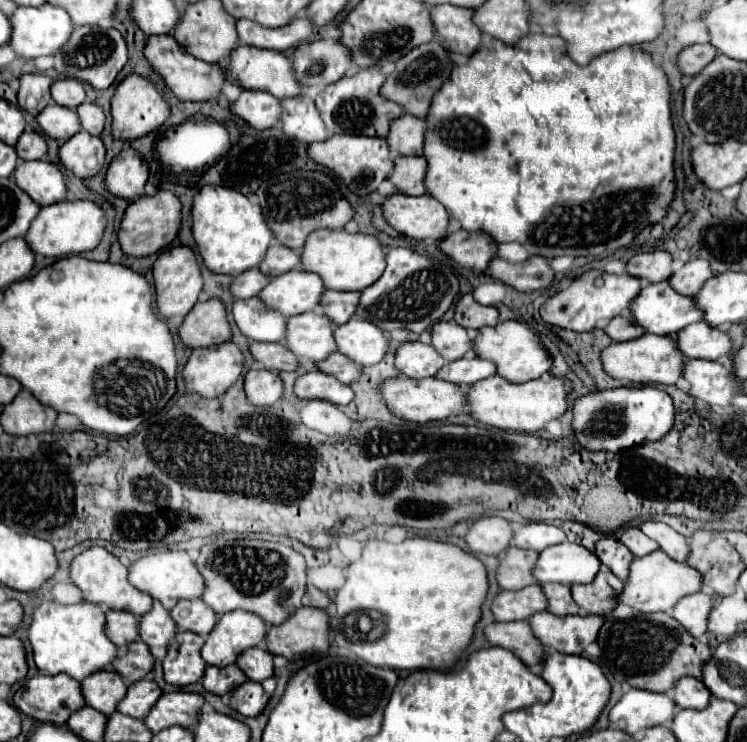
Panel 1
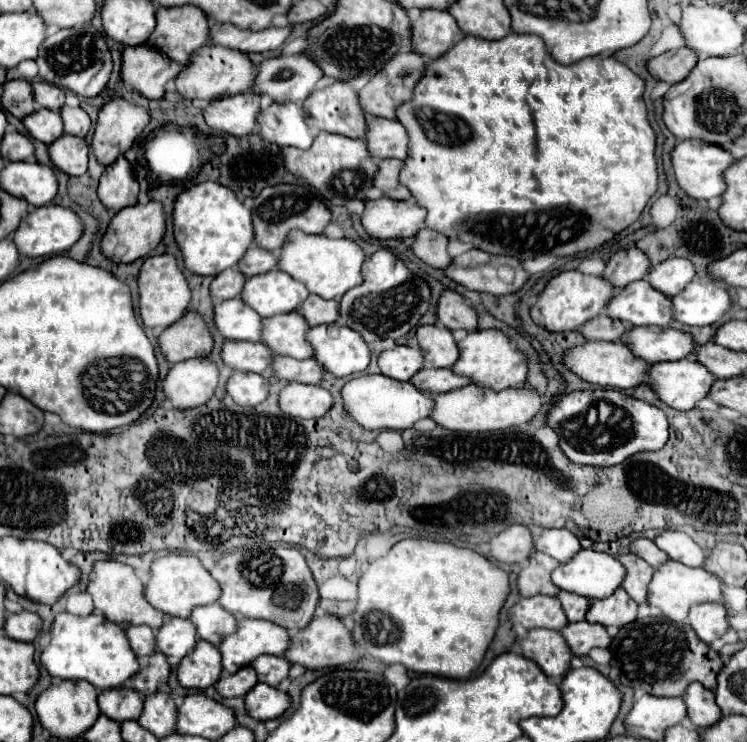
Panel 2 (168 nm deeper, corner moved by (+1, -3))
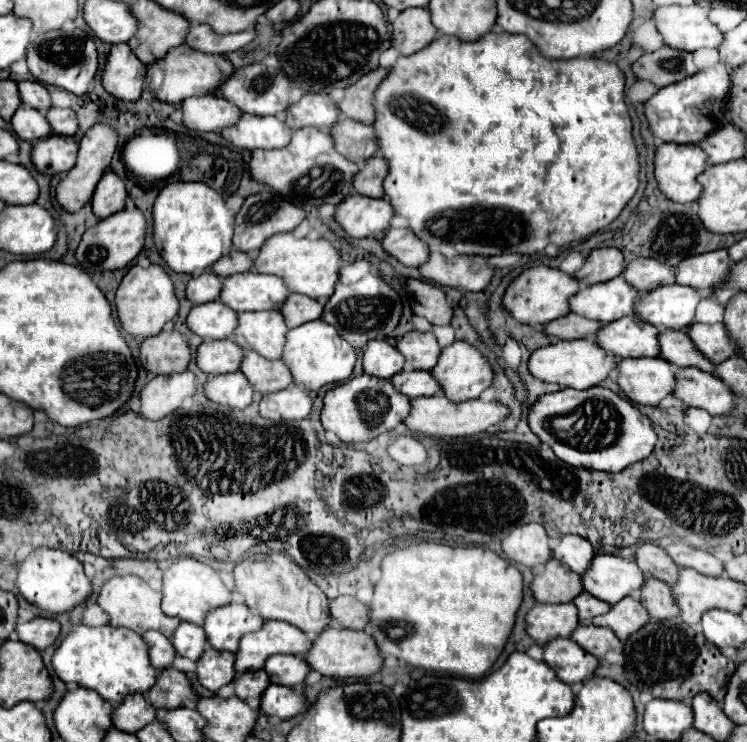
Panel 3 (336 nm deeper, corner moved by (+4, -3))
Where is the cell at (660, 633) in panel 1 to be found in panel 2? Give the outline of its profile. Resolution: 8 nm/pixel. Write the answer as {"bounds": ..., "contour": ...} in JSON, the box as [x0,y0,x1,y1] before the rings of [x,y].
{"bounds":[609,616,723,696],"contour":[[[665,616],[635,620],[619,628],[609,650],[613,654],[611,666],[621,672],[621,684],[629,688],[643,688],[653,696],[683,696],[691,682],[701,682],[705,688],[715,690],[715,678],[723,664],[719,654],[701,642],[691,626],[677,624]]]}

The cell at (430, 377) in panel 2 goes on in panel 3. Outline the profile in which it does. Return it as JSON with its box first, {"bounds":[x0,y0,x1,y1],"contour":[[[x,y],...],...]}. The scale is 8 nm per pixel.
{"bounds":[390,370,442,398],"contour":[[[402,370],[396,376],[392,376],[390,382],[400,394],[404,394],[408,398],[434,396],[434,394],[442,392],[442,388],[432,378],[432,374],[424,372],[424,370]]]}

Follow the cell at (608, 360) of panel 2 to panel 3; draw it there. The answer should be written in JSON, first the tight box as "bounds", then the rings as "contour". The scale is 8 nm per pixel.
{"bounds":[528,340,616,390],"contour":[[[558,340],[554,344],[548,344],[544,348],[538,348],[528,358],[528,370],[534,378],[542,382],[558,384],[560,388],[576,388],[586,390],[592,386],[598,386],[604,378],[608,378],[614,372],[616,358],[608,356],[596,342],[592,340]]]}

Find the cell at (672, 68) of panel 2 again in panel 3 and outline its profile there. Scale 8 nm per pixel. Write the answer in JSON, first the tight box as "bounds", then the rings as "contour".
{"bounds":[632,46,696,88],"contour":[[[662,46],[656,52],[642,54],[634,64],[632,70],[636,78],[648,80],[658,88],[668,84],[680,82],[692,74],[696,74],[696,66],[692,62],[692,54],[684,50],[676,50],[670,46]]]}

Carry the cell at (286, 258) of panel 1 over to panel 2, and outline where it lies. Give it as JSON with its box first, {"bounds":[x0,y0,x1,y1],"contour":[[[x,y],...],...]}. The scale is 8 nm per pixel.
{"bounds":[239,244,279,278],"contour":[[[255,244],[245,254],[245,260],[241,260],[239,268],[241,268],[241,272],[245,272],[245,276],[251,278],[251,276],[257,276],[257,274],[265,274],[269,270],[275,270],[277,264],[279,264],[277,254],[273,254],[273,252]]]}

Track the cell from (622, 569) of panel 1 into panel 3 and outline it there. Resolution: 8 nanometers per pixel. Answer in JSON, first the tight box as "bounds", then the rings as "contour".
{"bounds":[638,576,680,620],"contour":[[[652,576],[646,578],[646,584],[642,586],[638,600],[644,604],[644,608],[654,620],[668,620],[668,618],[680,616],[678,604],[672,596],[670,586]]]}

